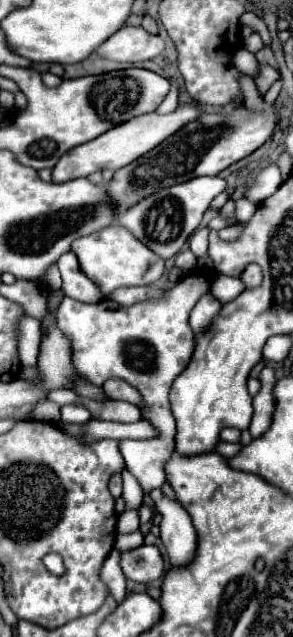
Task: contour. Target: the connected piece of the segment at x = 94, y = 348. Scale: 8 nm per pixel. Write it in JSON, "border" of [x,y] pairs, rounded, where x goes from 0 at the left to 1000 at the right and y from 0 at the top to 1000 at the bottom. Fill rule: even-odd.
{"border":[[[696,425],[642,429],[587,454],[560,457],[546,469],[498,469],[485,476],[423,482],[382,469],[341,476],[280,476],[218,466],[198,485],[198,516],[239,532],[246,576],[307,601],[348,608],[355,598],[396,592],[451,604],[485,623],[485,658],[539,677],[519,689],[410,689],[403,702],[423,714],[430,733],[464,746],[491,774],[553,765],[567,755],[560,733],[594,711],[601,661],[577,633],[587,598],[635,579],[662,551],[662,523],[642,507],[655,482],[689,463],[717,460],[717,435]]]}

